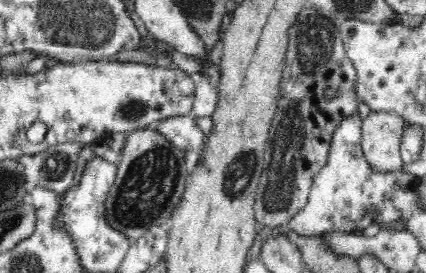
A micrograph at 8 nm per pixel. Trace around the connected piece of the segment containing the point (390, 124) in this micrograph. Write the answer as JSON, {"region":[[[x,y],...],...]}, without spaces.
{"region":[[[371,111],[361,124],[364,156],[377,171],[402,169],[400,142],[405,129],[403,116],[396,111]]]}

